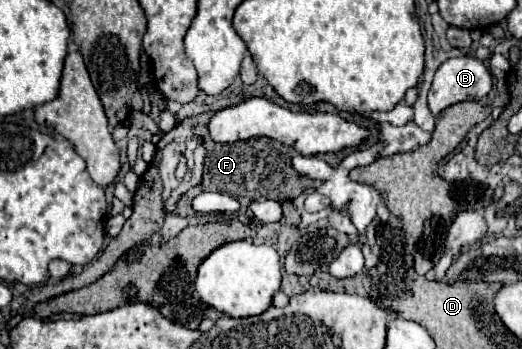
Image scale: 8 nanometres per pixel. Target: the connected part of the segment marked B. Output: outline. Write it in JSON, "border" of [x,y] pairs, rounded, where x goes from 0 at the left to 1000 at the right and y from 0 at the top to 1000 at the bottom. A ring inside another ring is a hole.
{"border":[[[881,160],[854,172],[831,212],[820,304],[831,332],[851,309],[889,292],[920,287],[943,258],[943,218],[923,172],[908,160]]]}

